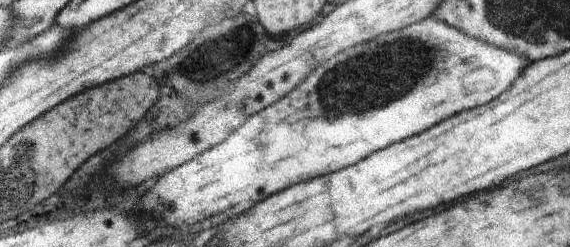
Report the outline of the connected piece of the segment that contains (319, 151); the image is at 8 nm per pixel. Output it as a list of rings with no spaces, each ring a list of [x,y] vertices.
[[[429,16],[427,19],[418,21],[410,26],[378,35],[374,40],[357,44],[334,55],[331,59],[313,69],[285,97],[248,117],[247,121],[239,129],[236,129],[225,141],[201,152],[191,159],[191,161],[176,167],[173,171],[169,171],[167,175],[163,174],[163,177],[159,177],[159,181],[155,183],[155,187],[151,187],[147,191],[147,195],[141,199],[141,207],[145,211],[153,213],[153,217],[157,221],[163,221],[167,225],[174,225],[179,231],[184,231],[187,226],[203,221],[207,217],[223,213],[223,211],[227,211],[227,209],[240,204],[241,201],[253,201],[253,203],[257,203],[289,186],[333,173],[337,169],[343,169],[343,167],[349,167],[349,165],[355,165],[357,161],[365,159],[367,155],[371,155],[375,151],[379,151],[379,149],[389,147],[391,143],[397,143],[397,141],[403,141],[403,139],[417,135],[417,133],[429,129],[429,127],[438,124],[439,121],[443,121],[447,117],[453,117],[463,110],[485,105],[492,99],[499,97],[506,89],[509,89],[513,81],[521,75],[524,67],[530,63],[516,53],[495,47],[490,43],[485,43],[473,36],[467,35],[456,27],[451,27],[441,20],[435,19],[433,16]]]

